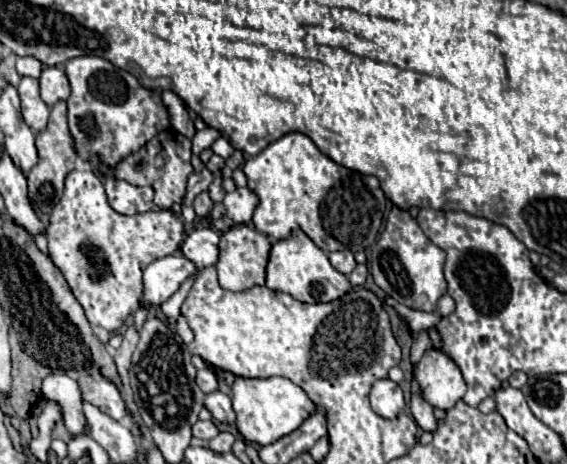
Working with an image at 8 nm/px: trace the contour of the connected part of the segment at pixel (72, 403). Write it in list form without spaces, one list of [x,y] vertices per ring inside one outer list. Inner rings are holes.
[[[49,375],[49,377],[45,377],[41,391],[43,391],[45,399],[57,401],[61,405],[69,433],[79,435],[85,427],[85,421],[83,421],[83,415],[81,415],[83,401],[81,401],[77,381],[65,377],[65,375]]]

